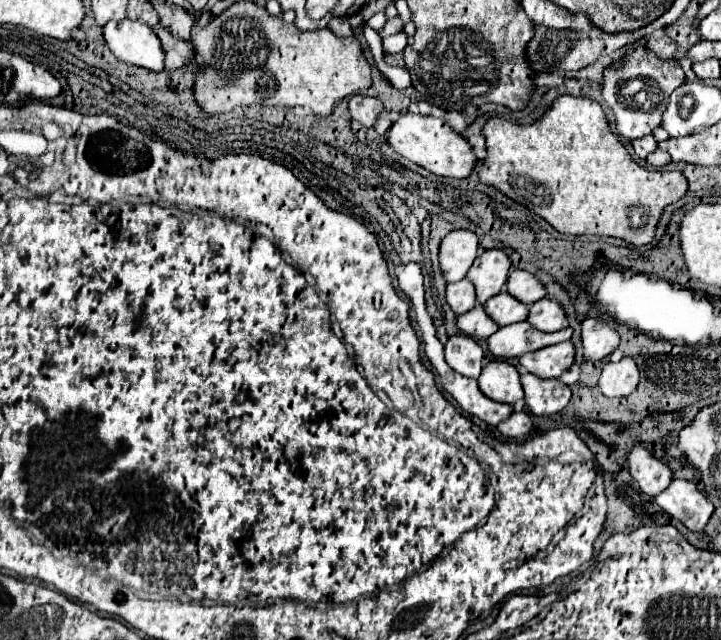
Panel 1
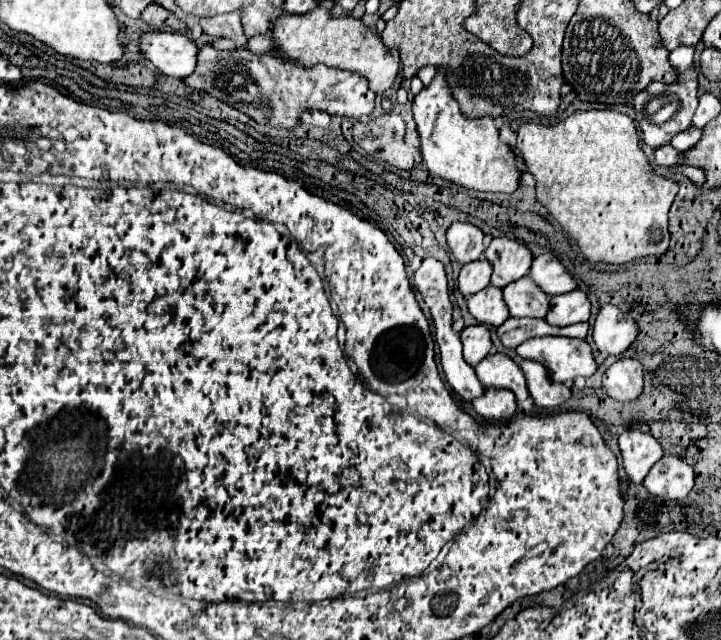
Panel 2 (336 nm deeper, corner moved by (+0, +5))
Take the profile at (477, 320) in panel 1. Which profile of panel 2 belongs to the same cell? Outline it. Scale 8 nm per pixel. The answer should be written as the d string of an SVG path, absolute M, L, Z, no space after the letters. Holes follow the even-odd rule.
M487 285L485 289L481 289L481 293L475 293L467 299L467 307L469 313L477 319L477 321L507 321L509 319L509 311L507 305L503 303L503 295L501 289Z

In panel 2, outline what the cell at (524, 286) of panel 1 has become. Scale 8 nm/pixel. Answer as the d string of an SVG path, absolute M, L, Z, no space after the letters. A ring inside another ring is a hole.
M539 255L533 259L529 277L547 293L547 295L561 295L573 291L577 285L567 273L567 269L551 255Z

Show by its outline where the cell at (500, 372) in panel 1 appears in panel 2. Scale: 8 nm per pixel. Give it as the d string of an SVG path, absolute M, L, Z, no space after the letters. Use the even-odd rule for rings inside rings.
M503 353L487 355L475 367L475 373L483 387L499 387L499 389L513 391L517 397L517 403L523 403L529 397L523 371L517 367L513 359L509 359Z

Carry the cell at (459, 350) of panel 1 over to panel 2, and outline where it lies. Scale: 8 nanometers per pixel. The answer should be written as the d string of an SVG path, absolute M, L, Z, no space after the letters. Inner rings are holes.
M485 325L465 327L461 331L461 343L463 343L463 357L465 357L465 361L471 367L475 367L481 359L485 359L489 355L489 349L491 349L489 329Z

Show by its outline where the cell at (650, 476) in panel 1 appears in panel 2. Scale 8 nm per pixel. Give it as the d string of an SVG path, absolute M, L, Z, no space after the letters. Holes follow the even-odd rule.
M625 429L619 435L619 449L623 467L633 483L643 483L649 469L663 457L663 447L655 437L637 429Z

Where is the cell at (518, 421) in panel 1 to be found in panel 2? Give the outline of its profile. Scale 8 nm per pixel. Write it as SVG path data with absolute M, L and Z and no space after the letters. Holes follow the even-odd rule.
M485 389L485 395L473 401L475 411L487 421L507 421L517 411L515 395L509 389Z

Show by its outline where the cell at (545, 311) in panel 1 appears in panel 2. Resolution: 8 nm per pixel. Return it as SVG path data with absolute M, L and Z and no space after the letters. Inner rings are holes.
M575 289L563 295L551 297L549 313L545 319L549 325L565 327L565 325L587 321L589 315L591 315L591 303L587 295L581 289Z

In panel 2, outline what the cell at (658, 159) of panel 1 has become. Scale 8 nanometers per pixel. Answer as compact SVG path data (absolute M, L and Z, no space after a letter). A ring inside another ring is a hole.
M676 166L671 167L672 170L683 173L685 177L689 177L693 183L703 185L705 183L705 173L701 169L693 166Z

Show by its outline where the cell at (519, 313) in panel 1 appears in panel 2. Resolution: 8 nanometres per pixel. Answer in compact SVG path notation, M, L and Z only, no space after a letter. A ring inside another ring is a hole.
M521 277L503 289L505 305L513 317L545 317L549 309L547 295L529 279Z

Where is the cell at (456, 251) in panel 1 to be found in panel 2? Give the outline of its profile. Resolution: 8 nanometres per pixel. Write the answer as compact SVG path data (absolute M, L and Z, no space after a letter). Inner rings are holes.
M453 223L447 229L449 253L461 263L477 261L483 253L483 231L471 223Z

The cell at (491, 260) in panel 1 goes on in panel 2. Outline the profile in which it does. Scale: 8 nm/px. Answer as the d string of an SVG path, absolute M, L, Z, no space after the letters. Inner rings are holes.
M495 237L483 255L493 265L491 285L499 289L525 277L533 259L531 251L523 243L509 237Z

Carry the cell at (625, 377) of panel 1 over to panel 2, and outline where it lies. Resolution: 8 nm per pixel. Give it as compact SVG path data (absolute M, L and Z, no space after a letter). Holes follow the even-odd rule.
M619 359L603 375L603 389L615 401L633 401L643 391L643 367L637 359Z

